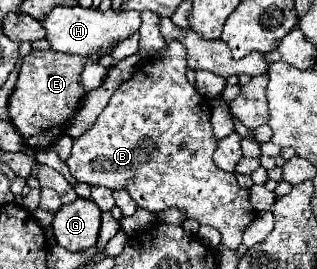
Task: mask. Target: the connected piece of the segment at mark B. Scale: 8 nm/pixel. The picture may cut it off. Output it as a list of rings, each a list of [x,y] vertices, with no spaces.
[[[171,41],[165,47],[165,55],[143,63],[129,81],[123,81],[97,117],[95,125],[73,141],[67,165],[77,181],[87,185],[103,185],[109,189],[125,189],[139,207],[151,213],[177,207],[187,213],[187,219],[195,219],[199,225],[217,229],[221,233],[221,243],[227,249],[239,249],[243,229],[247,229],[257,213],[249,201],[249,189],[245,191],[239,187],[233,173],[227,173],[213,163],[217,139],[211,131],[209,101],[203,99],[187,81],[185,55],[187,49],[179,41]]]

